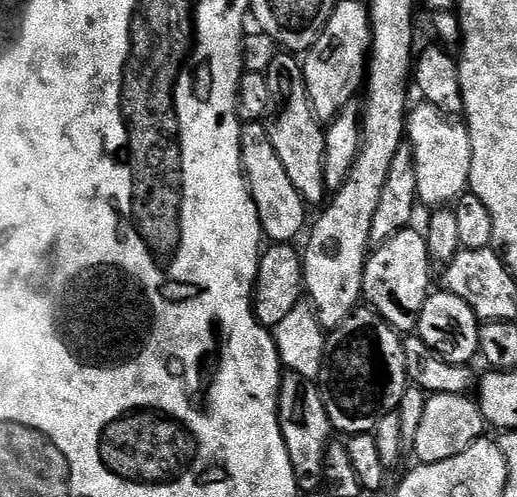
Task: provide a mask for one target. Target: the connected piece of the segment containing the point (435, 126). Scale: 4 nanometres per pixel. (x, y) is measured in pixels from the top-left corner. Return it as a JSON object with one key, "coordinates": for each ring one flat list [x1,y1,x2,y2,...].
{"coordinates":[[418,101,409,108,406,117,405,138,414,154,414,172,418,203,421,206,437,209,450,205,467,190,472,167,472,145,470,128,465,122,455,121,431,103]]}

